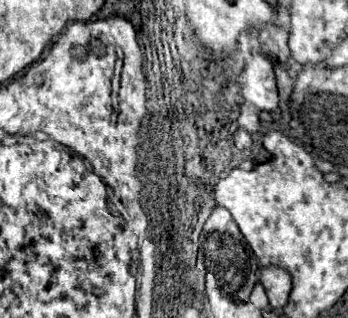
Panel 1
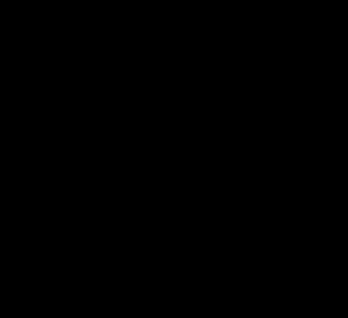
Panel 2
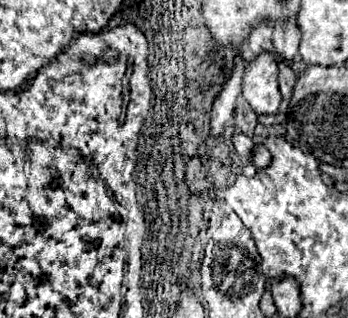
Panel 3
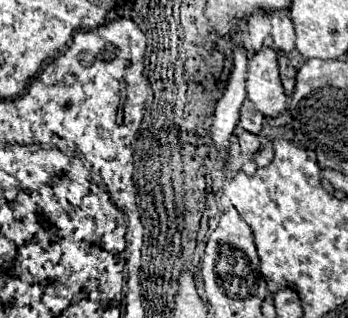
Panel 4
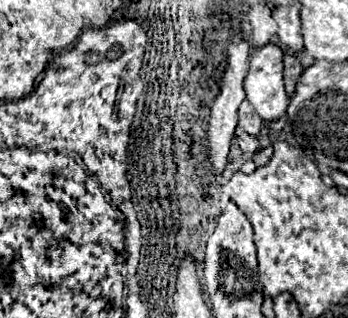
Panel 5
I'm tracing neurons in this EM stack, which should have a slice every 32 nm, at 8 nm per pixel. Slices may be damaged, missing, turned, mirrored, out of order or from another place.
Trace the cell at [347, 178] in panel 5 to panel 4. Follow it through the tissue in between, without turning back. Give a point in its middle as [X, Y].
[340, 181]

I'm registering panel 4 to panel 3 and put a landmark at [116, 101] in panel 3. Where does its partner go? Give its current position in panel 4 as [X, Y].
[113, 101]

